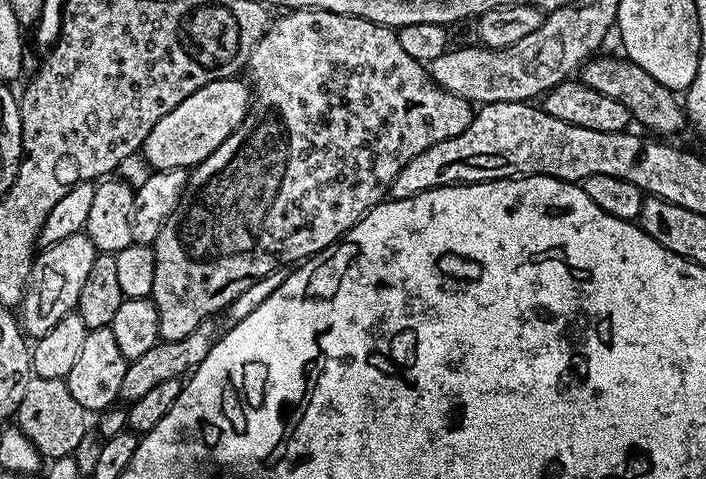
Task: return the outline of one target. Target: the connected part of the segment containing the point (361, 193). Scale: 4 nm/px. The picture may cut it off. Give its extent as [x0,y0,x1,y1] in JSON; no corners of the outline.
[151,8,474,340]

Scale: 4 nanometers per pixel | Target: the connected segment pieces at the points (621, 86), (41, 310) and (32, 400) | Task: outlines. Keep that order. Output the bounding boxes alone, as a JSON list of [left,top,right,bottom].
[[579,54,686,138],[18,231,97,338],[14,376,90,461]]

